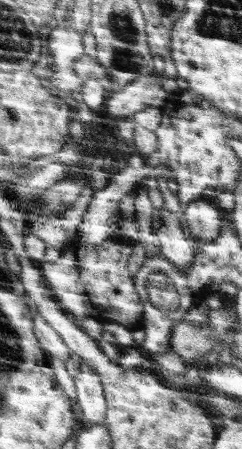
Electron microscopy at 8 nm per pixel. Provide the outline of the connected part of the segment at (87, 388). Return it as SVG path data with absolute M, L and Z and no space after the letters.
M81 362L74 377L75 395L83 415L83 426L101 425L106 417L107 403L99 374L91 364Z

